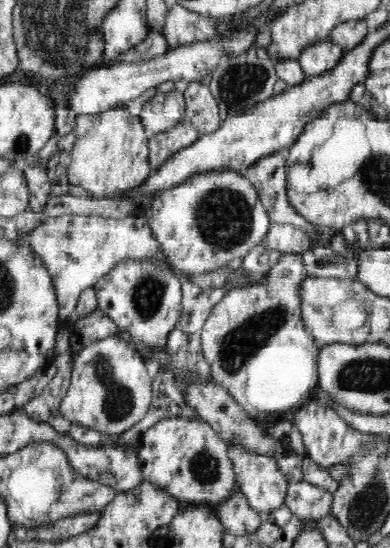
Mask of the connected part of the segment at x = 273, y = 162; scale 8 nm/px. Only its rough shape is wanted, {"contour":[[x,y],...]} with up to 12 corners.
{"contour":[[285,155],[264,157],[243,175],[258,192],[271,223],[303,227],[313,224],[288,201]]}

